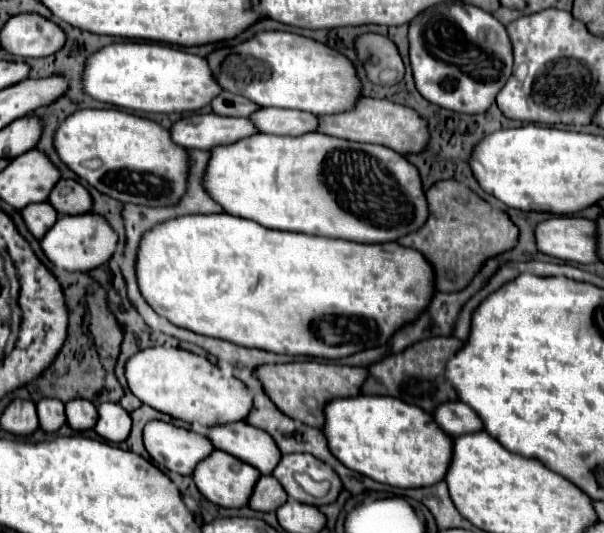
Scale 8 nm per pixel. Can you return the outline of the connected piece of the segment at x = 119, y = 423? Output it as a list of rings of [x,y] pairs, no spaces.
[[[104,402],[98,406],[98,424],[96,424],[96,432],[108,440],[108,442],[124,442],[130,434],[132,428],[132,418],[130,414],[120,406],[120,404],[112,404],[112,402]]]

